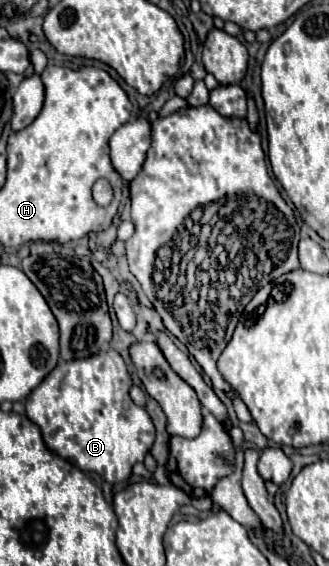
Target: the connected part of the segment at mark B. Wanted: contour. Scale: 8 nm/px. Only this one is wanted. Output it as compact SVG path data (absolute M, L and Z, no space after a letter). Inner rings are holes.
M107 350L105 354L97 354L93 358L61 362L25 398L27 418L41 428L43 440L49 446L49 450L53 450L65 460L71 460L85 472L99 474L109 484L119 484L119 482L125 482L133 474L133 466L137 462L143 462L145 454L151 450L153 440L155 440L155 426L149 414L145 412L145 408L137 406L129 398L131 384L133 382L129 378L125 362L115 350Z

